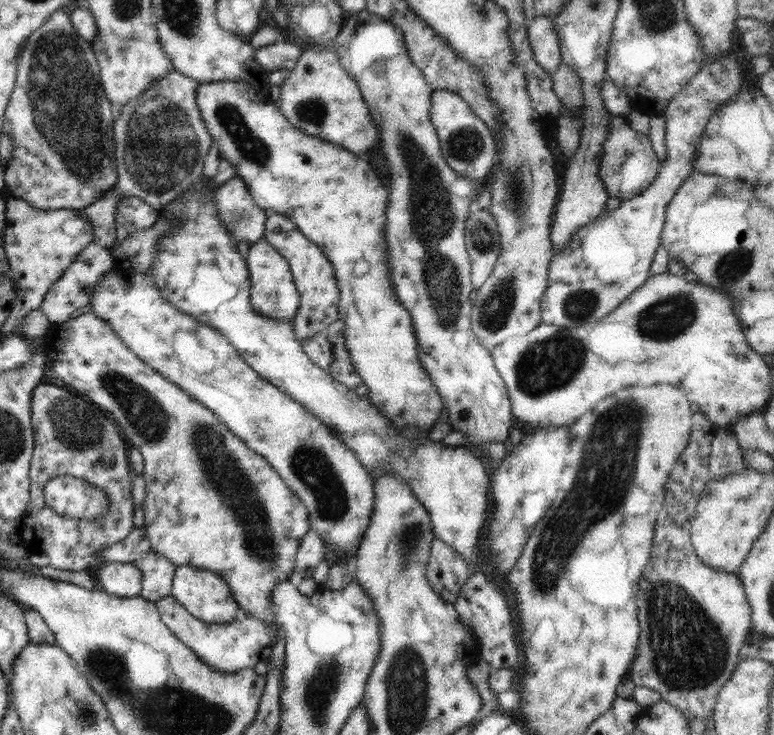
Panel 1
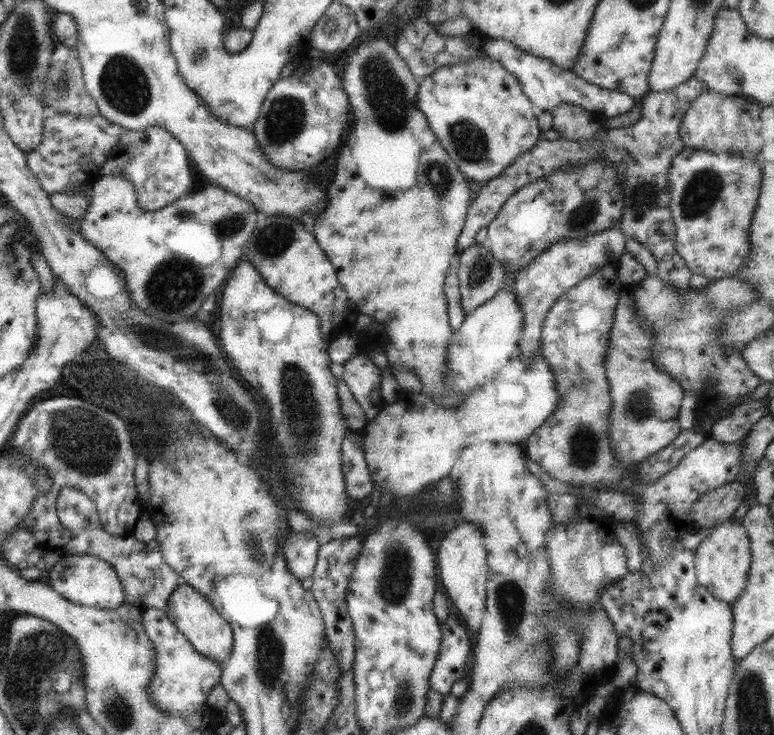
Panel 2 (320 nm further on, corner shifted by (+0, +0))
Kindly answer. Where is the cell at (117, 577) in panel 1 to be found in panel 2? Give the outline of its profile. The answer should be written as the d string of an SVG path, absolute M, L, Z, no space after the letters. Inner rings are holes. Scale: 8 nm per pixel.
M87 553L64 554L59 562L45 573L48 585L59 592L68 603L90 608L115 610L125 607L124 587L114 571L114 567L104 560Z

